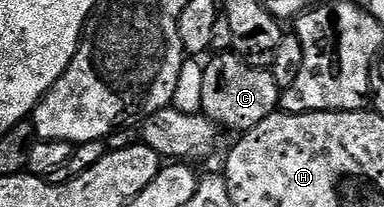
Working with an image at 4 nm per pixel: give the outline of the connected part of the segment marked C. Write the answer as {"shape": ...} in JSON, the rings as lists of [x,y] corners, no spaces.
{"shape":[[[217,53],[212,58],[204,64],[200,114],[205,118],[218,128],[244,133],[278,110],[283,89],[275,81],[272,70],[247,65],[247,61],[232,53]]]}

